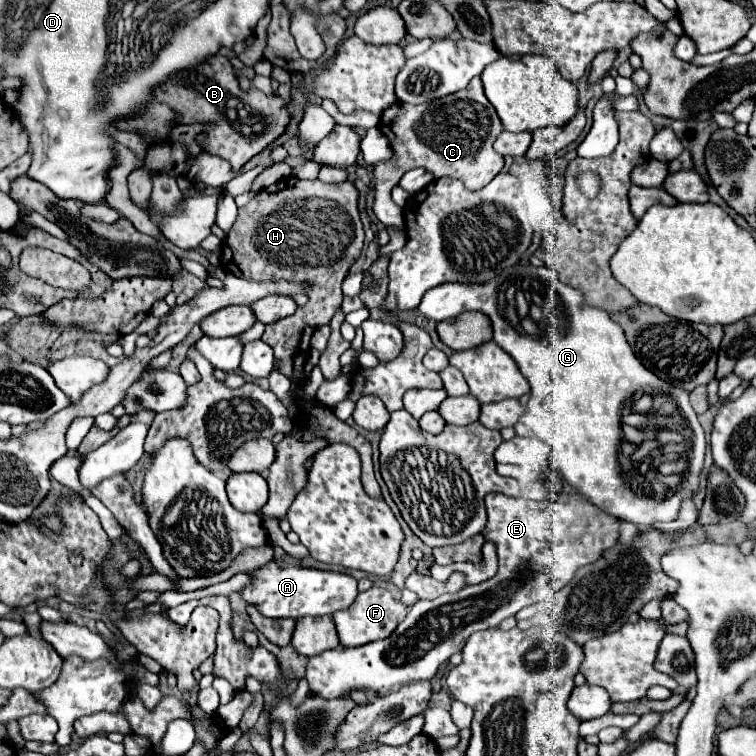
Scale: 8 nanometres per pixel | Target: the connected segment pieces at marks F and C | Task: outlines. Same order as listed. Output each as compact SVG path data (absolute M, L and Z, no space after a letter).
M373 585L369 591L359 593L355 603L349 609L333 613L333 621L335 621L341 645L343 647L359 647L359 645L365 645L369 641L389 637L393 633L393 629L403 621L405 615L407 615L407 605L405 603L395 601L387 589L383 589L379 585Z
M481 77L471 79L471 83L447 97L431 101L427 105L395 103L383 111L379 129L387 135L393 159L375 163L375 205L373 211L383 225L403 227L403 211L391 201L391 189L399 183L401 175L409 169L423 167L439 177L457 177L467 189L483 189L501 169L503 157L495 153L493 141L503 131L495 107L487 101L481 85Z

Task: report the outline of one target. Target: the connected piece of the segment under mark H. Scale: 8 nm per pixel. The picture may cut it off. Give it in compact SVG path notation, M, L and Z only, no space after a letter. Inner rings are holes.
M295 175L285 177L255 195L255 199L239 209L237 221L233 223L229 237L223 245L221 267L231 271L237 277L253 279L253 281L275 281L275 279L293 279L313 283L307 291L307 305L299 307L291 317L279 319L275 329L263 333L263 341L269 343L275 351L275 359L279 361L279 369L291 379L293 401L299 407L297 425L305 429L303 441L311 441L315 437L325 437L329 443L345 443L357 449L361 455L363 467L363 487L371 497L381 499L381 489L373 473L373 451L371 443L359 435L353 427L339 421L329 407L317 405L313 399L301 399L301 389L305 385L303 365L309 351L309 339L313 331L321 325L327 325L335 315L335 309L341 307L343 293L341 283L349 273L349 267L361 255L365 243L365 231L359 219L359 191L351 181L325 185L321 181L301 181ZM315 419L319 431L311 431L309 421Z

